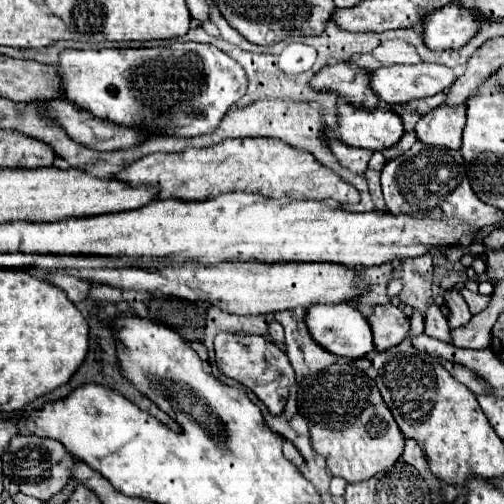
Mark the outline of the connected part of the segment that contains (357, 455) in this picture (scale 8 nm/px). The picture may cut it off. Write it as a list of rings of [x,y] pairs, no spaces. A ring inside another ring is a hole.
[[[335,363],[305,377],[299,383],[297,407],[309,423],[313,451],[325,457],[331,475],[343,477],[347,483],[367,481],[401,457],[405,439],[389,407],[381,399],[375,381],[353,365]]]

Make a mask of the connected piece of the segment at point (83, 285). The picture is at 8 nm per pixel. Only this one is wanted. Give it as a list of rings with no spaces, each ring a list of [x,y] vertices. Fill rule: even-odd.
[[[53,275],[51,283],[55,283],[55,287],[61,287],[61,291],[65,291],[67,297],[73,303],[85,299],[87,293],[89,293],[89,283],[87,281],[83,281],[83,279],[71,279],[69,275]]]

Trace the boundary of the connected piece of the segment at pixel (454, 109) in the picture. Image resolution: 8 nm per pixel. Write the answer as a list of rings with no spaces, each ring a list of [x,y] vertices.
[[[441,105],[419,119],[415,125],[415,135],[427,145],[459,149],[463,127],[465,105]]]

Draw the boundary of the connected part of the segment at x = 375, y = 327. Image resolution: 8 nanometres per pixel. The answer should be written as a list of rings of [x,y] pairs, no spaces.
[[[391,303],[377,305],[367,321],[373,331],[373,343],[377,351],[385,351],[397,343],[401,343],[409,335],[409,319],[403,311]]]

